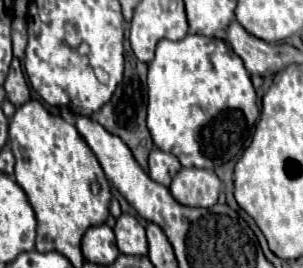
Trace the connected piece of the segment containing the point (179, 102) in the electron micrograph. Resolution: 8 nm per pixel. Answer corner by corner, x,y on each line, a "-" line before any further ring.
187,34
183,40
171,42
161,40
155,50
155,58
149,64
149,114
147,128
151,130
153,142
163,152
179,158
185,168
207,168
213,170
231,158
235,158
253,134
255,122
259,118
257,94
243,60
233,54
229,44
219,38
207,38
197,34

